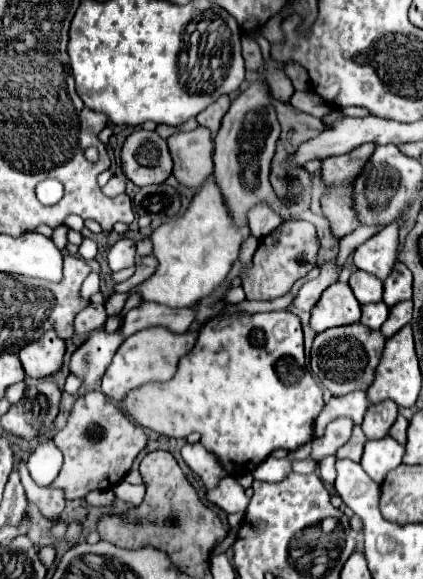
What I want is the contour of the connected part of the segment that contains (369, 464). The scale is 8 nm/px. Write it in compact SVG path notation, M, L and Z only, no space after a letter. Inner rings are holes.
M391 436L381 440L369 440L365 444L361 466L377 484L381 484L385 476L401 464L403 456L405 456L405 448L397 444Z

